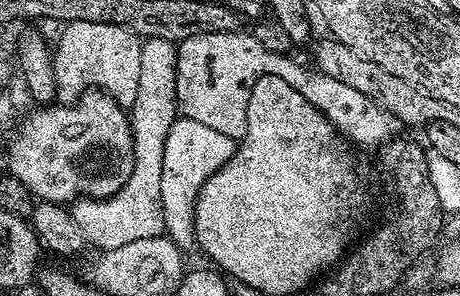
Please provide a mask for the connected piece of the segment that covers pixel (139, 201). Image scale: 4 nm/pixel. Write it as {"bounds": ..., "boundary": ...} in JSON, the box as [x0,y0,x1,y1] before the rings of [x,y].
{"bounds":[73,38,179,244],"boundary":[[[148,38],[140,48],[140,84],[134,105],[129,107],[130,128],[134,131],[132,176],[110,198],[79,198],[73,203],[76,224],[91,243],[121,244],[132,240],[156,238],[163,233],[161,210],[161,162],[169,129],[179,117],[176,96],[178,47],[166,39]]]}

